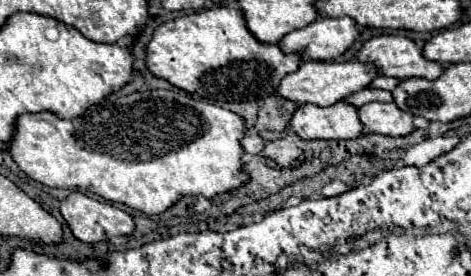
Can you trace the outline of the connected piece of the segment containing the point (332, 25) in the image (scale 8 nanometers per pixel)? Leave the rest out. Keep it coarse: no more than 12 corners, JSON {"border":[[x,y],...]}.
{"border":[[318,17],[288,33],[280,47],[332,61],[360,29],[352,17]]}

